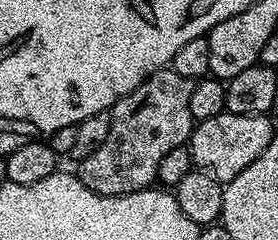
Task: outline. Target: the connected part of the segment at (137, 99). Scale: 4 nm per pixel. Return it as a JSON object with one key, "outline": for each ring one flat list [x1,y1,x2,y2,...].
{"outline":[[169,68,157,70,151,78,144,79,128,96,111,106,110,127,104,144,77,167,78,179,92,192,104,196,131,194,155,185,160,162,172,148,186,146,190,141,192,119,189,100,195,83]]}

